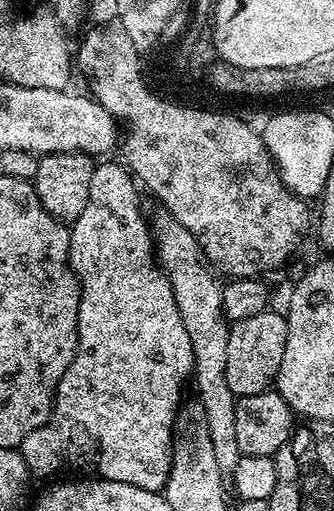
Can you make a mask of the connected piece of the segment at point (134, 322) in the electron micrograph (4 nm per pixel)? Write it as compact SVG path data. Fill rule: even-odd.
M122 162L119 163L103 163L94 168L91 172L91 180L89 181L89 201L85 205L85 209L81 209L81 217L77 217L75 222L70 224L69 230L71 233L71 240L69 241L69 249L67 250L67 262L71 264L71 270L75 272L75 278L79 281L79 344L75 350L75 356L73 361L69 365L69 369L61 377L59 382L59 388L55 391L55 405L51 409L51 416L48 417L47 423L41 425L37 429L33 429L33 433L29 433L29 437L25 437L21 448L21 454L23 460L27 463L28 472L32 476L35 475L55 475L58 471L63 471L67 466L75 467L88 467L89 470L95 471L94 473L98 478L108 479L109 481L117 481L118 483L124 483L125 485L137 485L141 489L146 491L158 491L162 492L167 486L167 475L171 472L171 452L173 450L173 434L171 430L175 427L175 414L179 411L179 398L183 395L183 382L188 382L189 376L193 371L193 364L191 362L191 346L189 345L189 333L185 333L185 325L181 321L181 313L177 309L177 305L173 301L173 293L171 292L171 286L167 280L167 276L163 274L159 269L159 264L156 260L155 253L153 250L153 240L151 238L151 228L148 220L143 219L143 211L139 208L139 195L135 192L137 188L136 180L133 178L130 171L127 170L126 166Z

